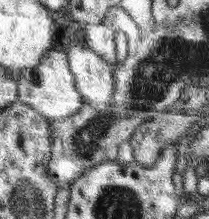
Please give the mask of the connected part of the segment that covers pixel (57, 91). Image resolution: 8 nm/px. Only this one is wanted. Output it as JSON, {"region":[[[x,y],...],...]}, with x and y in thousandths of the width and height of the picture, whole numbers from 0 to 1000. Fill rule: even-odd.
{"region":[[[301,219],[234,237],[172,306],[115,320],[81,356],[86,461],[139,475],[239,557],[325,543],[397,498],[402,452],[359,397],[359,356],[330,315],[321,233]]]}

